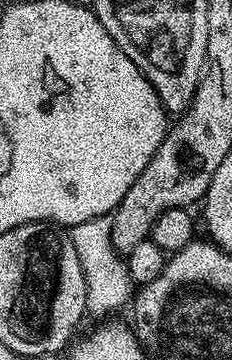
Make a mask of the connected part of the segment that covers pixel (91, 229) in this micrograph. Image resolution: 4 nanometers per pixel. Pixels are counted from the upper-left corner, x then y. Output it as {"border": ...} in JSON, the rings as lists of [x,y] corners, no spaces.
{"border":[[[106,216],[87,220],[68,231],[71,244],[75,244],[75,252],[79,256],[79,265],[83,267],[85,309],[90,315],[94,314],[97,320],[112,315],[109,313],[119,309],[120,306],[128,307],[135,297],[135,284],[127,272],[125,258],[113,247],[112,227],[112,217]]]}

